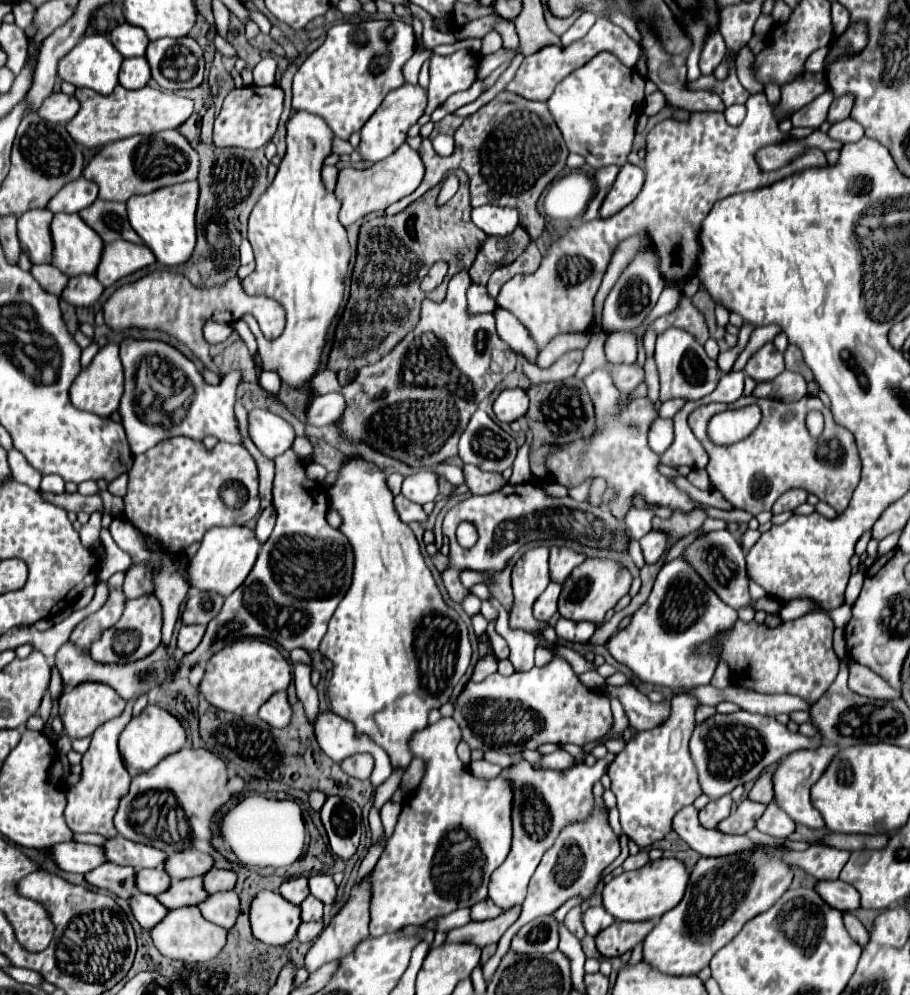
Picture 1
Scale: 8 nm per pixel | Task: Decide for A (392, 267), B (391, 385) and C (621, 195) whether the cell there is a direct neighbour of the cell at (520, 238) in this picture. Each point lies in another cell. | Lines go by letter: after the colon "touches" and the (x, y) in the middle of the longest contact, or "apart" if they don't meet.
A: touches (477, 252)
B: touches (470, 277)
C: apart

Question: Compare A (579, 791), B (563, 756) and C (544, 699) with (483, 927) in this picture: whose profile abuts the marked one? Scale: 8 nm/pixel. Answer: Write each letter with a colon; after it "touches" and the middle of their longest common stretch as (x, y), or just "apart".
A: touches (512, 906)
B: apart
C: apart

